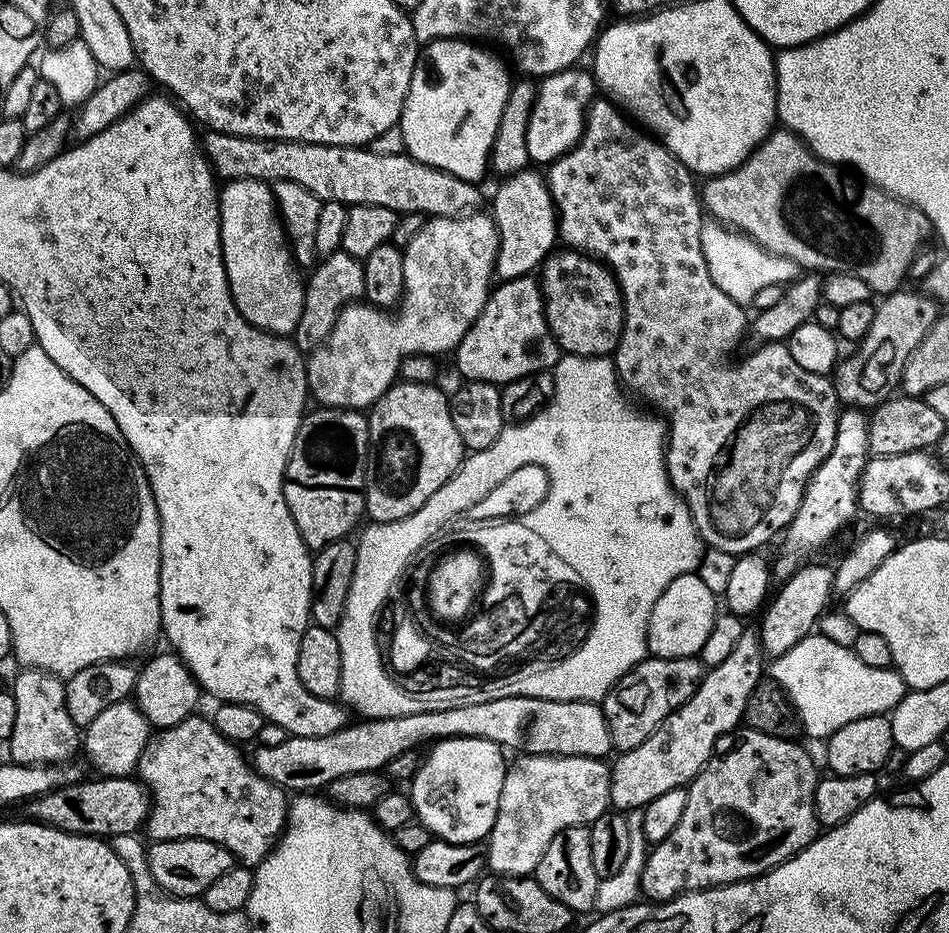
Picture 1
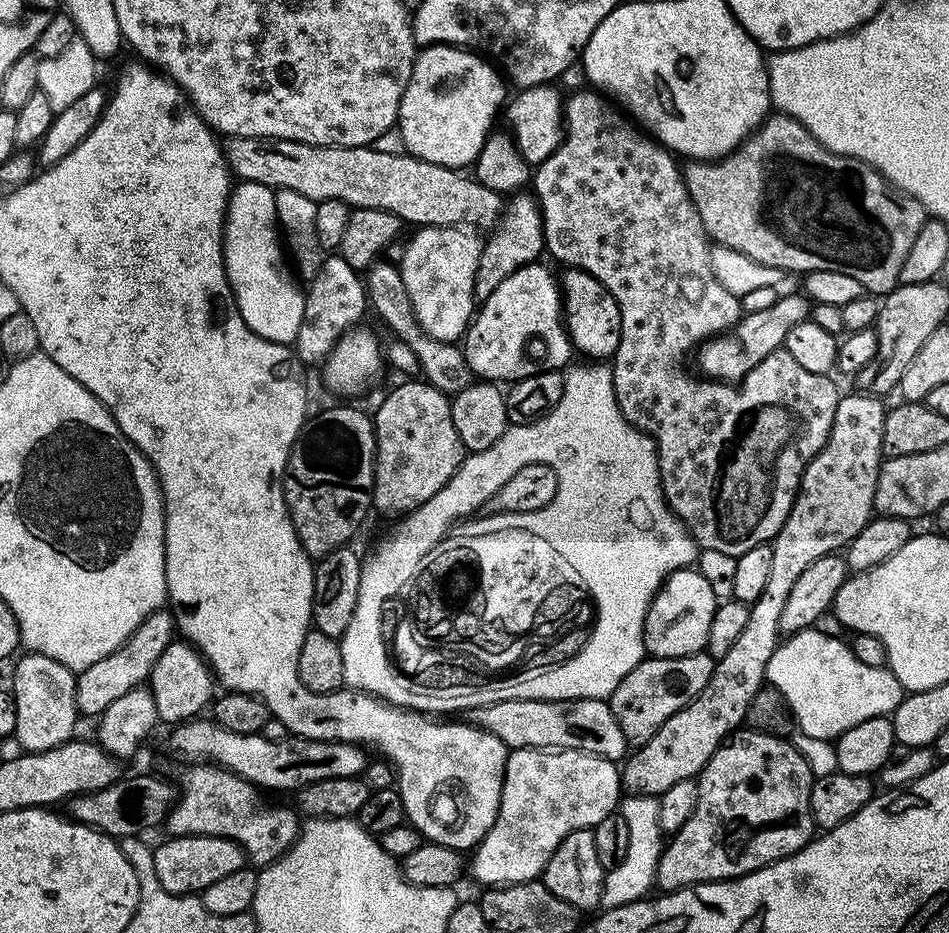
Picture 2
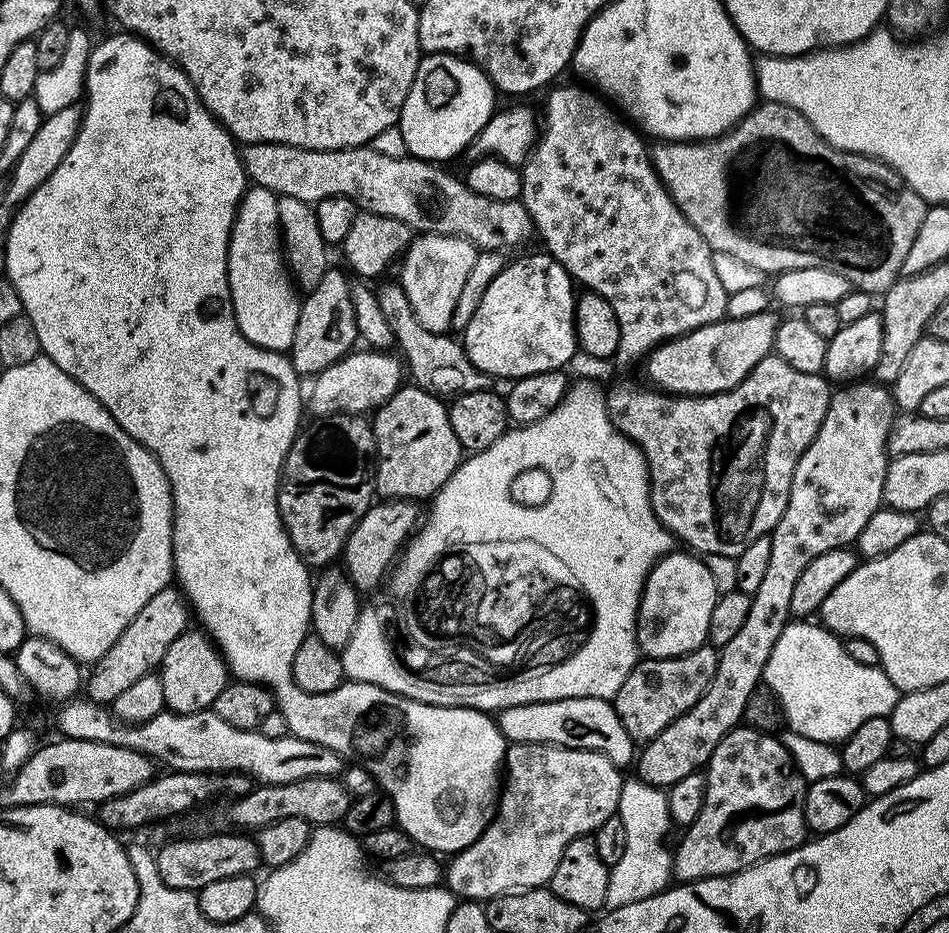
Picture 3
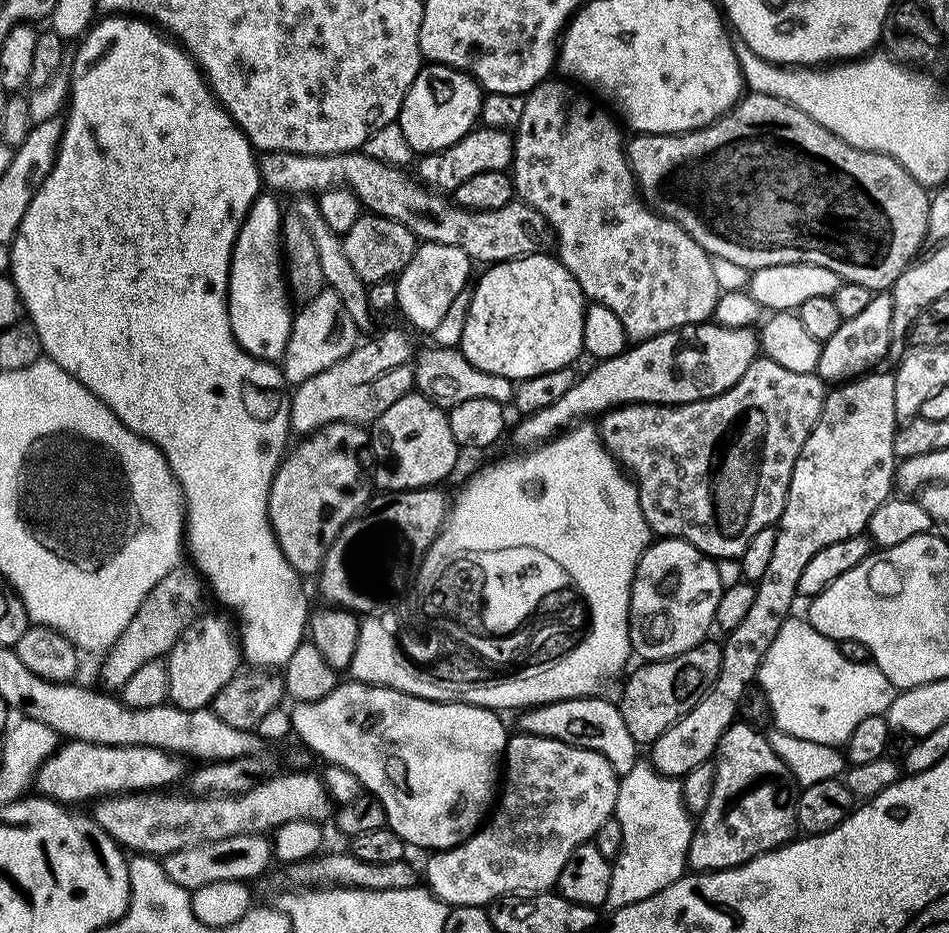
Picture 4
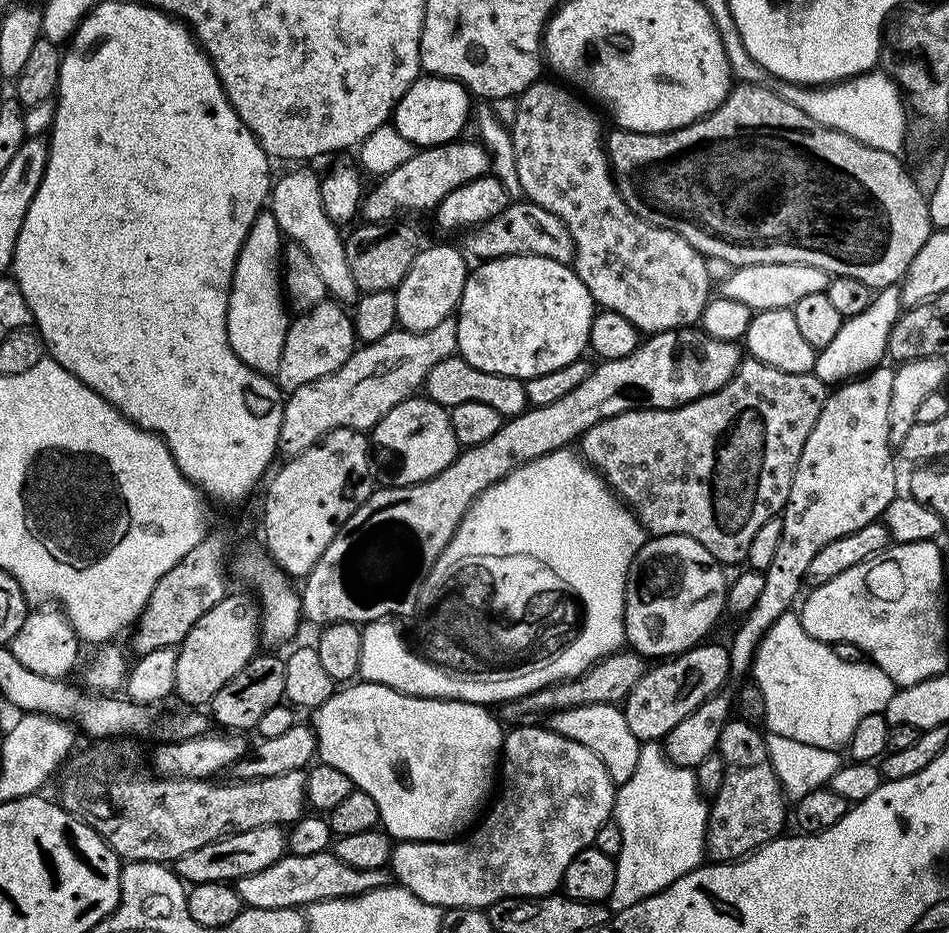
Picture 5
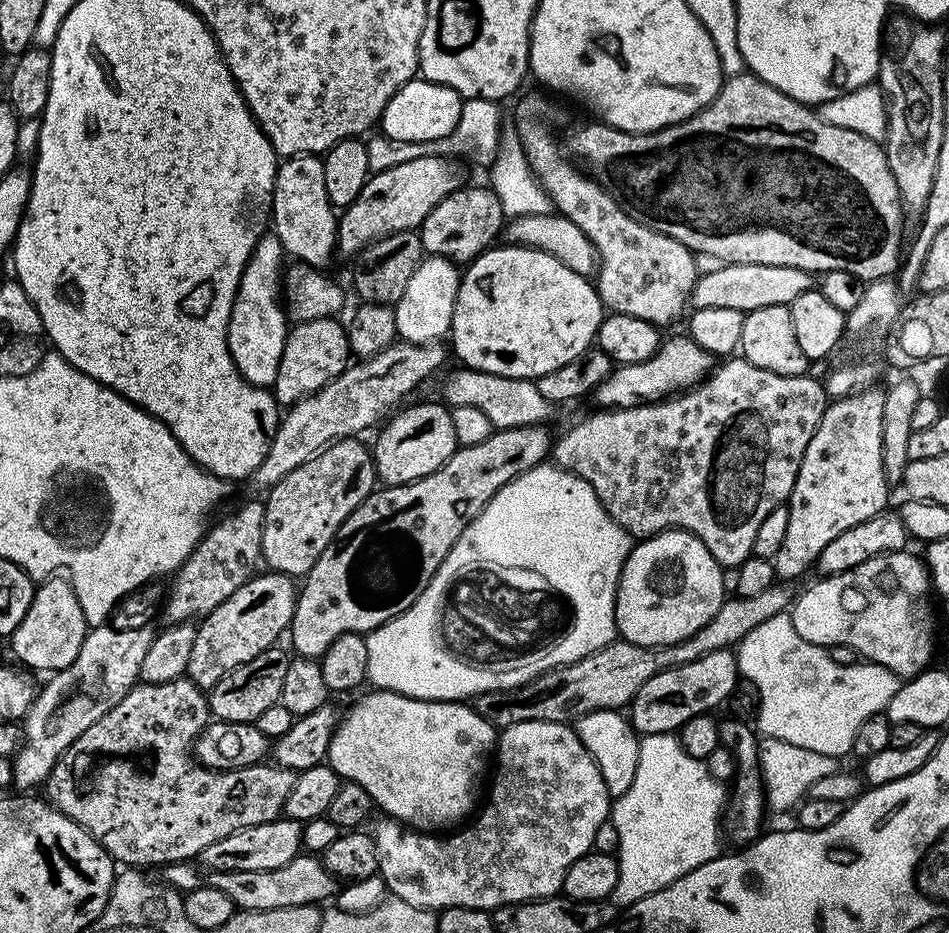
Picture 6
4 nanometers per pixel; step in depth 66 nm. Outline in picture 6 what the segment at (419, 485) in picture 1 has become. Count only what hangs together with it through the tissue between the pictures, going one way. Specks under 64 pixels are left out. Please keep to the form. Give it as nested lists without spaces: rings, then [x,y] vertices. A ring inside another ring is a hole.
[[[443,403],[411,404],[387,417],[376,436],[376,445],[373,443],[370,448],[376,475],[388,486],[409,484],[418,478],[426,478],[426,474],[434,474],[434,470],[445,464],[458,447],[451,411]]]

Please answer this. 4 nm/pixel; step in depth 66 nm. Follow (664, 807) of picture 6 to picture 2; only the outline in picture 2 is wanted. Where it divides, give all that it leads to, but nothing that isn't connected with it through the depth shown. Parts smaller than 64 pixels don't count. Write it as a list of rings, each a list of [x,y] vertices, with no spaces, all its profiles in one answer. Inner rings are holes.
[[[625,795],[618,805],[618,812],[624,816],[627,829],[630,832],[630,842],[627,843],[626,858],[615,868],[605,871],[604,885],[600,908],[607,910],[633,904],[635,900],[643,900],[653,891],[656,882],[656,871],[660,855],[664,853],[665,837],[660,831],[658,822],[659,799],[655,796]]]

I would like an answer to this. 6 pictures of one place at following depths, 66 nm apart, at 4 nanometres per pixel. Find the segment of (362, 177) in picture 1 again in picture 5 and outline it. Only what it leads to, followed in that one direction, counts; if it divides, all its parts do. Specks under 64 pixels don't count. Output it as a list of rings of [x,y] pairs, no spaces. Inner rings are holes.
[[[527,198],[510,202],[502,214],[490,218],[485,224],[473,228],[462,243],[462,248],[469,257],[477,256],[477,261],[497,260],[503,256],[541,256],[550,258],[559,264],[573,263],[576,247],[570,238],[570,230],[558,218],[558,214],[550,214],[550,210],[542,210],[542,206],[533,204]]]

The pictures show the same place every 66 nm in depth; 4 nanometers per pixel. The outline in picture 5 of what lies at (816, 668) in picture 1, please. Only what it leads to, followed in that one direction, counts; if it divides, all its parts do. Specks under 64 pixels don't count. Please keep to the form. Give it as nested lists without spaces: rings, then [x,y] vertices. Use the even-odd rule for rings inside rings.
[[[792,610],[784,612],[760,640],[751,675],[762,690],[767,731],[823,748],[847,745],[858,722],[866,714],[884,712],[897,689],[871,662],[842,662],[831,646],[806,634],[799,615]]]

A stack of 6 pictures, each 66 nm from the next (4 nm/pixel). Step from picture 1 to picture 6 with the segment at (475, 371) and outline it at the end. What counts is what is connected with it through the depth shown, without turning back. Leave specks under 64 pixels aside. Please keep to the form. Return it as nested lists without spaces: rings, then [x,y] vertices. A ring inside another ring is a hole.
[[[505,243],[503,247],[493,246],[489,248],[487,252],[483,252],[463,269],[458,286],[458,298],[454,302],[450,341],[452,340],[452,348],[456,351],[456,356],[460,359],[457,361],[461,365],[506,378],[518,378],[519,380],[534,382],[542,374],[550,374],[550,370],[558,370],[558,366],[566,366],[566,362],[574,362],[574,358],[578,358],[578,354],[582,354],[593,347],[600,324],[604,321],[606,309],[600,301],[600,295],[596,292],[595,283],[589,277],[580,276],[574,270],[570,270],[570,266],[562,266],[562,262],[558,262],[558,258],[554,258],[537,248],[521,248],[518,244]]]

